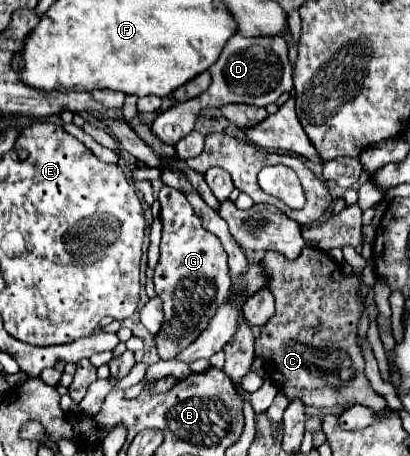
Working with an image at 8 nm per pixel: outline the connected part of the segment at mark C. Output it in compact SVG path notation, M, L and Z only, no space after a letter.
M304 248L296 260L288 260L278 252L266 252L262 264L270 268L270 292L276 300L276 314L260 328L260 338L256 340L258 356L264 358L264 368L276 386L284 390L284 394L294 400L294 396L302 396L306 406L324 408L324 406L340 406L350 408L354 404L366 406L374 412L384 410L388 404L384 396L376 394L364 374L364 358L360 354L358 338L358 322L362 312L362 300L358 298L358 278L344 276L342 266L330 258L326 252L318 252L318 248Z

